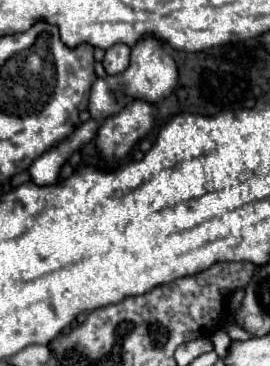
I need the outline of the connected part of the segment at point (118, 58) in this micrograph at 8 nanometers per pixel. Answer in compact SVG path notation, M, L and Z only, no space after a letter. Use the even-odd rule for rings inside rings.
M114 44L106 50L102 64L104 64L104 70L108 74L120 74L128 68L128 62L130 62L130 46Z

